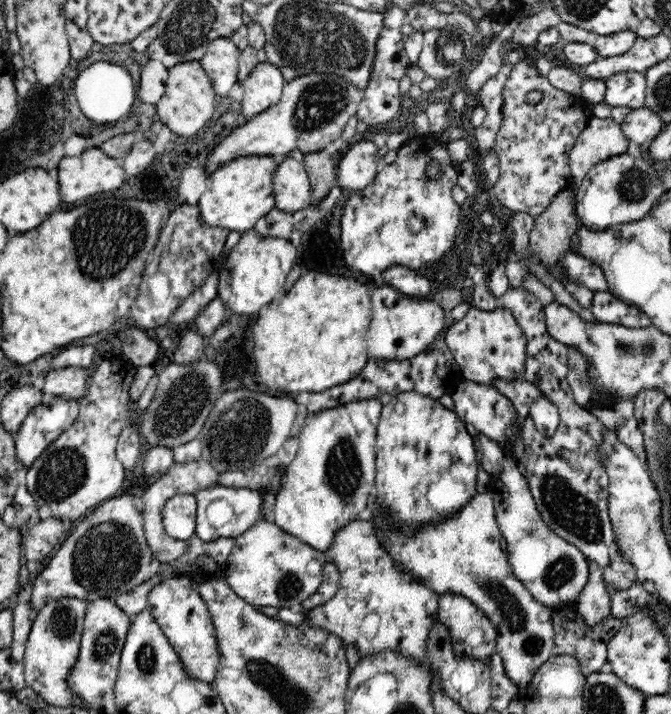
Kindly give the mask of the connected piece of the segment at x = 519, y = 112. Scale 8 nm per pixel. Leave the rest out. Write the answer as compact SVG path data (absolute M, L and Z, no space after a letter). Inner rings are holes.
M516 63L503 88L502 124L496 137L493 149L499 156L500 178L495 182L492 197L506 209L515 213L526 212L536 219L550 205L550 202L563 192L572 183L569 167L569 152L578 134L586 128L588 120L594 116L593 104L582 97L566 95L554 85L547 77L540 75L532 64ZM532 91L540 91L542 98L536 104L530 104L526 95Z

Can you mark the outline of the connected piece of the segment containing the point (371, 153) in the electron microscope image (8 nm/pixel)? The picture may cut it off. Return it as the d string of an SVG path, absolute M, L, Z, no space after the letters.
M360 136L350 143L350 148L337 163L337 186L351 191L363 190L374 180L378 172L378 153L373 140Z

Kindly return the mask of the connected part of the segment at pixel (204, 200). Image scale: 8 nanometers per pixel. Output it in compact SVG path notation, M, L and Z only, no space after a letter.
M236 156L218 166L208 177L206 192L197 205L202 221L212 227L244 233L254 229L256 222L275 208L273 176L280 159L274 156Z

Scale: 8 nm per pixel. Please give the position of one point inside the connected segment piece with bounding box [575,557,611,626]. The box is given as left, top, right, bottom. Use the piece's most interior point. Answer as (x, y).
(593, 603)

